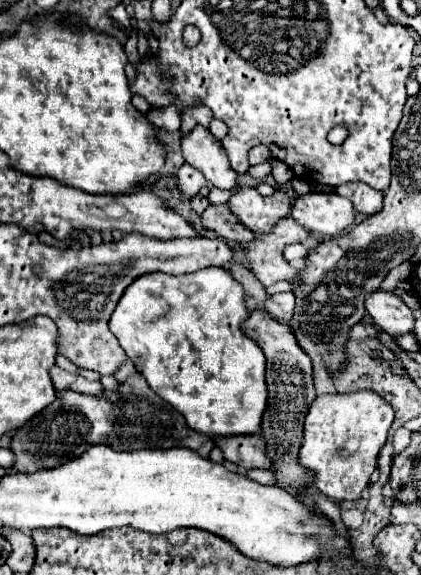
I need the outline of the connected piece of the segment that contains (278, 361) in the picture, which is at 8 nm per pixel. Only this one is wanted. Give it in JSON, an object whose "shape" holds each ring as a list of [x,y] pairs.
{"shape":[[[251,311],[249,319],[241,323],[241,331],[255,341],[265,359],[267,359],[267,411],[263,415],[263,437],[267,441],[267,455],[275,463],[275,475],[279,479],[279,485],[287,491],[295,491],[299,485],[309,485],[309,475],[297,467],[297,451],[301,449],[301,435],[303,435],[303,421],[305,415],[315,399],[313,389],[313,369],[311,359],[297,347],[297,341],[287,325],[283,325],[277,317],[269,315],[267,311]]]}

